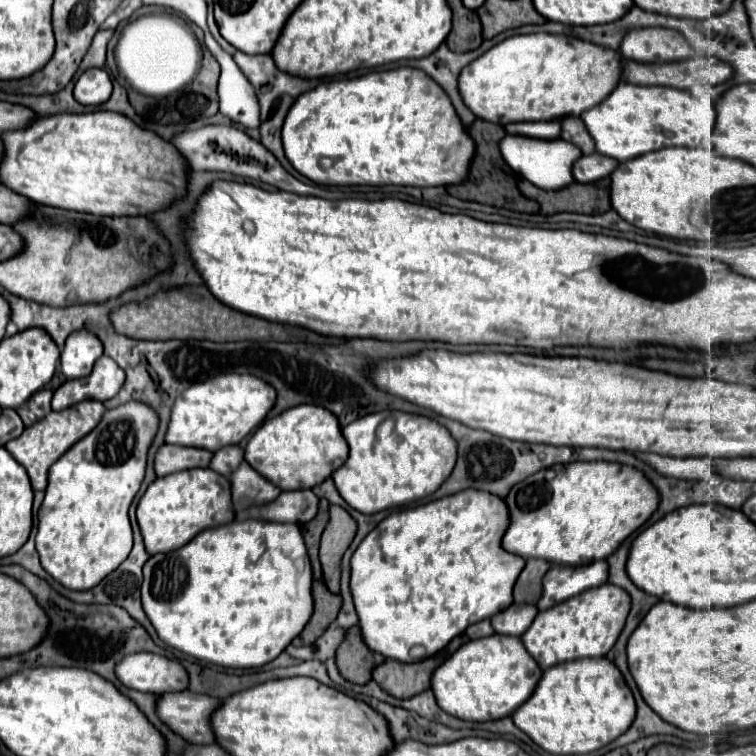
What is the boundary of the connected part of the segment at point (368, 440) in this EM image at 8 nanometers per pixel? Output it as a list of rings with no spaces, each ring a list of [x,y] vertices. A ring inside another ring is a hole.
[[[382,411],[382,413],[370,413],[364,415],[350,425],[342,429],[350,455],[344,461],[342,467],[338,467],[332,473],[332,479],[338,487],[338,493],[342,499],[356,511],[372,515],[390,507],[400,507],[406,503],[412,503],[416,499],[422,499],[426,495],[432,495],[450,475],[456,463],[456,443],[452,435],[442,427],[438,421],[428,419],[424,415],[412,415],[404,411]]]

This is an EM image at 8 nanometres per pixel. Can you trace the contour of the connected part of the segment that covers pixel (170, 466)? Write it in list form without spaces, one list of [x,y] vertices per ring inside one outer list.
[[[162,445],[154,457],[154,469],[158,477],[164,477],[164,475],[178,473],[184,469],[208,467],[210,459],[212,459],[212,453],[206,449],[182,447],[182,445]]]

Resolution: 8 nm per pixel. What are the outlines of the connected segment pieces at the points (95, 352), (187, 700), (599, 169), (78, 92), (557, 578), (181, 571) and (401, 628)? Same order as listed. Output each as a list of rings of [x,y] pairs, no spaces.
[[[74,331],[66,339],[60,369],[66,379],[80,379],[90,375],[96,359],[100,357],[102,357],[100,339],[88,331]]]
[[[176,691],[160,695],[156,701],[156,715],[188,743],[208,745],[214,743],[214,735],[208,725],[208,717],[214,707],[218,707],[218,699],[214,697],[192,691]]]
[[[592,153],[592,155],[580,157],[574,163],[572,175],[574,175],[574,179],[578,183],[592,183],[592,181],[608,177],[616,169],[616,165],[618,165],[618,161],[614,161],[614,159],[606,157],[606,155]]]
[[[88,69],[74,85],[74,97],[82,105],[100,105],[108,101],[112,93],[112,81],[104,69]]]
[[[594,561],[590,565],[580,567],[550,567],[550,571],[544,575],[544,591],[536,607],[540,611],[550,609],[574,595],[580,595],[582,591],[588,591],[592,587],[604,585],[608,581],[608,563],[606,561]]]
[[[246,519],[206,529],[184,547],[150,557],[144,565],[142,607],[166,645],[220,667],[250,669],[274,661],[304,629],[312,615],[310,587],[312,567],[298,525]]]
[[[460,491],[454,493],[450,497],[444,499],[436,499],[432,503],[414,507],[414,509],[404,509],[404,511],[396,511],[392,515],[388,515],[380,525],[376,525],[366,537],[364,541],[358,545],[358,549],[354,551],[352,559],[350,559],[350,591],[352,591],[352,599],[356,605],[356,613],[360,619],[360,631],[362,631],[362,639],[366,645],[372,647],[374,653],[380,653],[388,659],[396,659],[402,663],[410,661],[410,649],[412,649],[412,661],[418,661],[422,657],[430,657],[434,653],[438,653],[440,649],[444,649],[456,635],[464,633],[466,627],[470,627],[472,623],[478,623],[482,619],[488,619],[492,615],[496,615],[498,611],[504,611],[506,607],[510,607],[512,603],[512,587],[524,567],[524,559],[518,555],[512,555],[508,551],[502,549],[500,541],[502,535],[508,527],[508,509],[506,503],[502,499],[498,499],[496,495],[484,493],[484,491]]]

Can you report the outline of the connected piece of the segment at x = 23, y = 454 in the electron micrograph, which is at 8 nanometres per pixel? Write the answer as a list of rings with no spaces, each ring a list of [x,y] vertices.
[[[82,401],[64,411],[52,411],[50,415],[46,415],[46,419],[40,419],[32,427],[24,429],[24,433],[18,439],[12,439],[10,443],[6,443],[6,449],[28,471],[32,487],[36,491],[44,491],[48,484],[50,465],[54,461],[58,461],[74,443],[78,443],[82,437],[86,437],[100,423],[104,411],[106,411],[106,407],[100,401]]]

